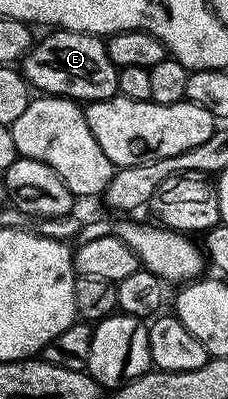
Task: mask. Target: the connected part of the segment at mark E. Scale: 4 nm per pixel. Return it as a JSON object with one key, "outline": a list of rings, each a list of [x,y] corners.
{"outline":[[[52,30],[23,56],[21,70],[28,84],[43,95],[57,95],[76,101],[94,101],[111,99],[119,94],[119,68],[113,65],[107,52],[107,44],[98,35]]]}

